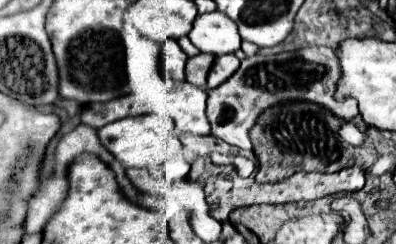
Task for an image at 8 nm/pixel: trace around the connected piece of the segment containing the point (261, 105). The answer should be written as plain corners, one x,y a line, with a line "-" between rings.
310,46
294,52
282,52
272,56
252,56
244,58
240,68
220,86
206,90
206,116
212,126
212,134
232,146
252,150
252,142
248,138
248,130
256,122
256,118
274,104
288,100
306,100
328,106
338,118
350,120
358,114
358,102
354,98
346,98
338,102
334,98
338,80
340,80
340,62
336,52
326,46

